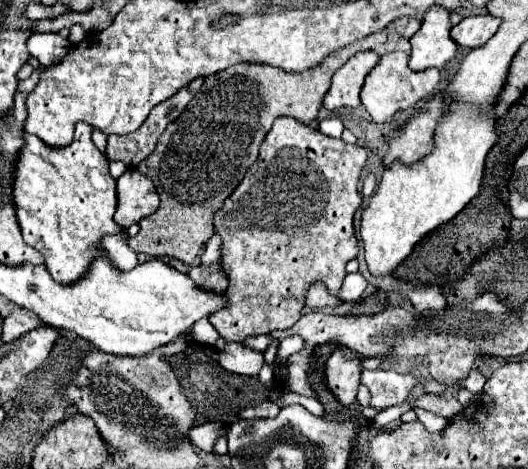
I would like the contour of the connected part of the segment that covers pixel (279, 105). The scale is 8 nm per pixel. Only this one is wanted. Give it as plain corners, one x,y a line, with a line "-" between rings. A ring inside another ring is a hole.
381,30
333,52
317,68
299,74
265,64
235,64
205,78
183,114
161,134
153,154
137,166
139,172
155,182
161,204
155,214
139,222
141,232
129,238
131,250
151,258
171,256
193,264
199,250
215,234
215,212
223,208
223,200
241,184
247,168
257,160
259,146
273,122
279,116
289,116
303,124
315,120
333,74
357,52
373,50
385,40
387,32

